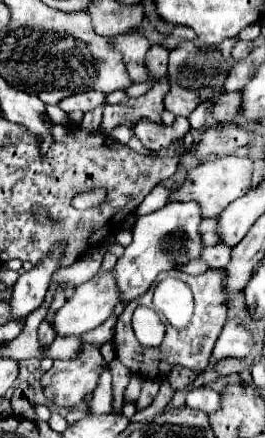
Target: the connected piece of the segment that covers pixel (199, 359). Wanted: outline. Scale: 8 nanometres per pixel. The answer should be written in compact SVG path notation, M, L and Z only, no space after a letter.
M207 270L207 272L199 274L199 276L173 272L173 276L181 278L191 288L193 298L195 298L195 312L193 312L193 318L191 318L187 328L175 328L171 324L165 324L167 332L165 332L163 344L159 346L159 352L157 352L157 348L141 346L137 342L137 338L135 338L133 328L131 328L131 316L133 316L133 312L137 308L137 302L145 304L145 306L151 306L153 290L147 290L139 300L135 300L131 306L127 306L125 312L117 318L115 334L113 334L115 354L131 370L133 376L141 376L145 380L155 380L155 378L163 378L165 374L169 374L175 366L183 366L183 368L191 368L191 370L205 370L207 362L211 358L213 346L217 342L217 336L223 330L223 324L225 324L225 318L227 318L227 310L229 310L229 304L227 304L225 292L223 292L223 278L225 278L223 270Z

